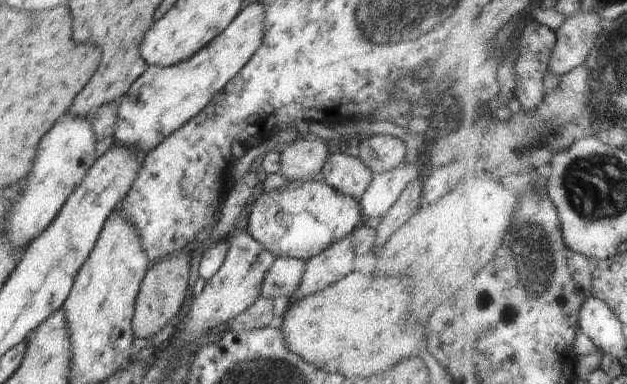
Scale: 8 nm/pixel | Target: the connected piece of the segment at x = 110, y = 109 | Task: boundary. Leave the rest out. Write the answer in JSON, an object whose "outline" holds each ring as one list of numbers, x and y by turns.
{"outline":[[120,99,108,102,96,110,92,110,88,116,94,138,96,138,96,159,100,158,106,150,114,144,114,122,118,116,118,106]]}

